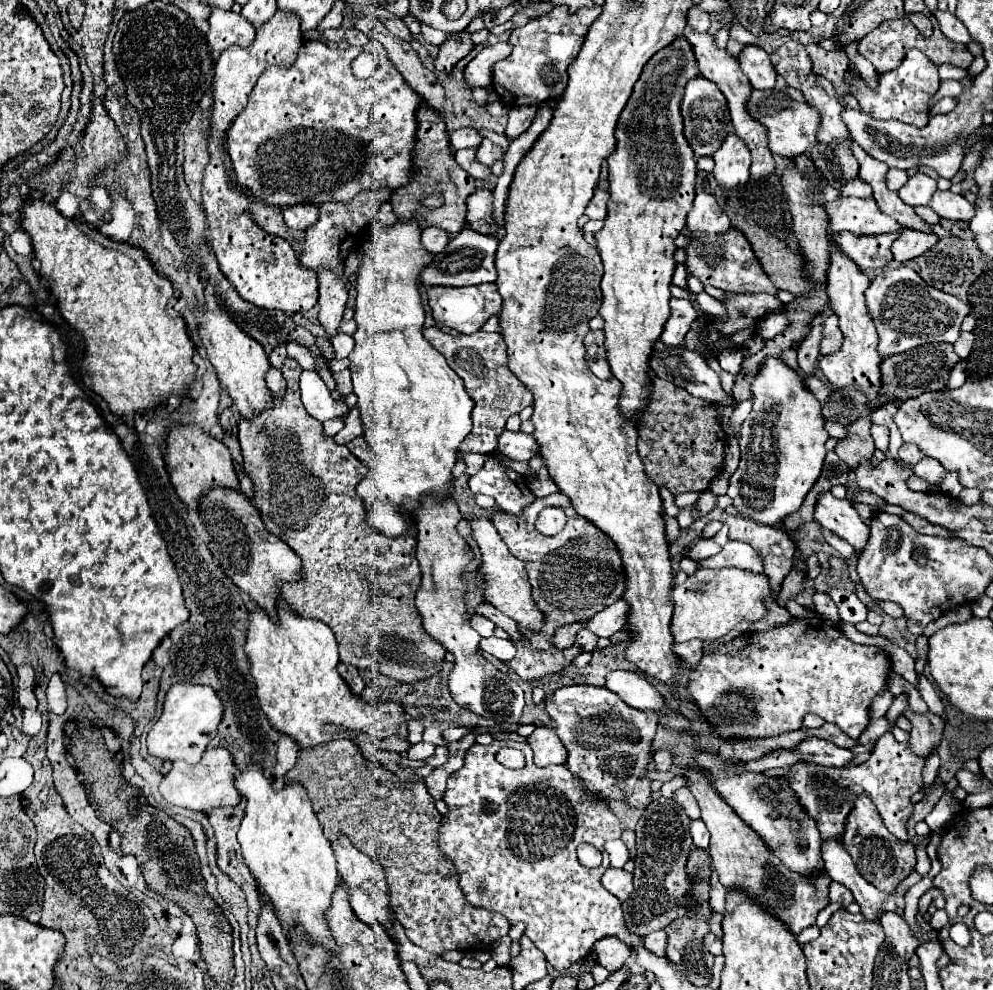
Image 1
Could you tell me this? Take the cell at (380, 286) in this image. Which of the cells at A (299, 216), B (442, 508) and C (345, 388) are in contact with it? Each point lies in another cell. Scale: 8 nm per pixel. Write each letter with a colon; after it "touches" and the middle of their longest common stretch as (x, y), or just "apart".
A: apart
B: touches (425, 494)
C: touches (351, 379)

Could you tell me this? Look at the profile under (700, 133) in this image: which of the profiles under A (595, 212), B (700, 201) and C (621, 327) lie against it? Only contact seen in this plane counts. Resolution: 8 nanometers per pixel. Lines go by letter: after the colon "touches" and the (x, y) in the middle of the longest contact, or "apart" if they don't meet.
A: apart
B: apart
C: touches (682, 118)

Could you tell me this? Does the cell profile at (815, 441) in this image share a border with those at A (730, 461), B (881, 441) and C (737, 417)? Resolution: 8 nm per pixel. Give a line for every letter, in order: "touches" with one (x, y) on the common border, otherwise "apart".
A: touches (740, 456)
B: apart
C: touches (748, 414)

